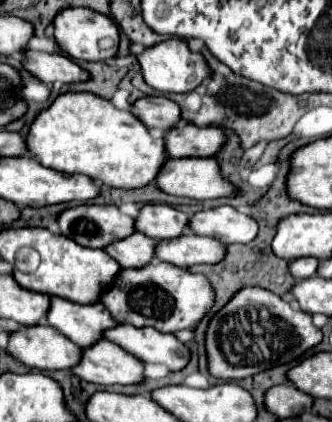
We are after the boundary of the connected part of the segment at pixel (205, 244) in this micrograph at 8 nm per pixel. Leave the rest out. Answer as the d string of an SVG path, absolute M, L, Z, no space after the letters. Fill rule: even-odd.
M195 233L173 239L159 239L155 247L155 259L177 267L189 267L193 263L217 263L221 261L221 253L223 245L217 239Z

